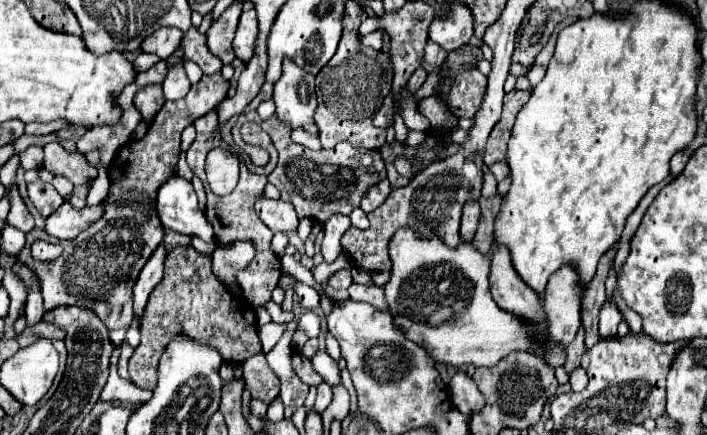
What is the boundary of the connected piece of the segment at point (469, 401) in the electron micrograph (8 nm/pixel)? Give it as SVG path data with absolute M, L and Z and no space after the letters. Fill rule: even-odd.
M457 371L451 377L447 389L449 389L449 397L451 397L453 405L467 417L473 415L473 411L479 411L483 407L483 397L481 397L477 385L473 383L473 379L465 371Z

